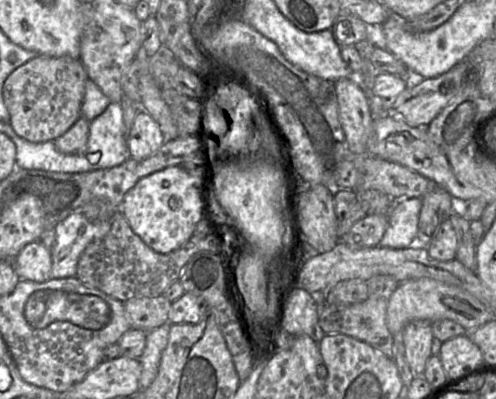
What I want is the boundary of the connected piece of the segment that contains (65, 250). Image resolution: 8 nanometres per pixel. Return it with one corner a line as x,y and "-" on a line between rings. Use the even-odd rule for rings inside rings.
80,211
59,222
51,248
51,279
76,277
78,261
85,248
102,239
110,228
110,220
88,219

